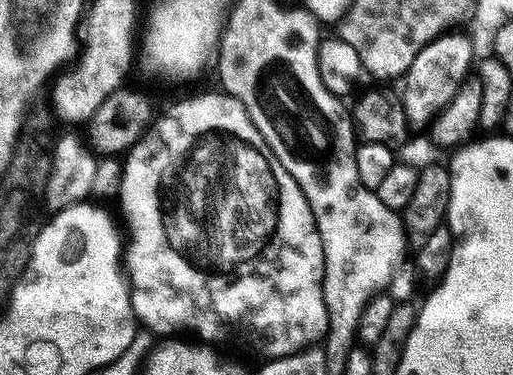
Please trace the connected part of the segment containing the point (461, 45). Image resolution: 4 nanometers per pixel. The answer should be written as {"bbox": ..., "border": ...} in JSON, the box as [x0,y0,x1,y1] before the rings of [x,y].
{"bbox":[399,31,475,130],"border":[[[450,31],[441,37],[436,37],[419,55],[415,55],[415,63],[405,72],[399,96],[403,103],[403,111],[407,115],[410,126],[414,130],[424,130],[432,125],[434,117],[459,91],[459,87],[470,76],[474,68],[475,58],[472,43],[468,36],[461,31]]]}

